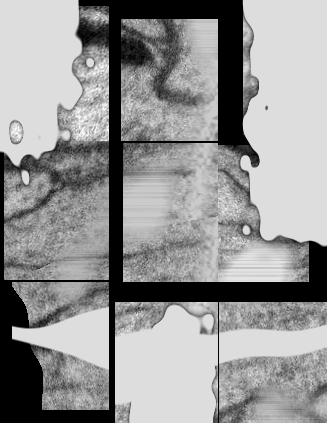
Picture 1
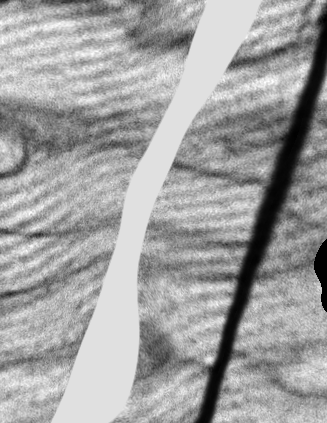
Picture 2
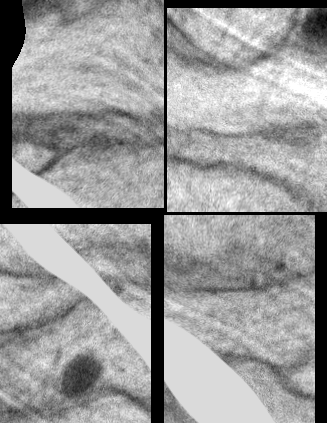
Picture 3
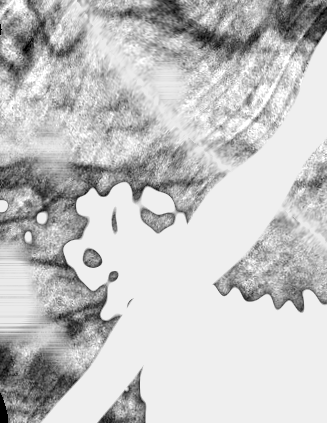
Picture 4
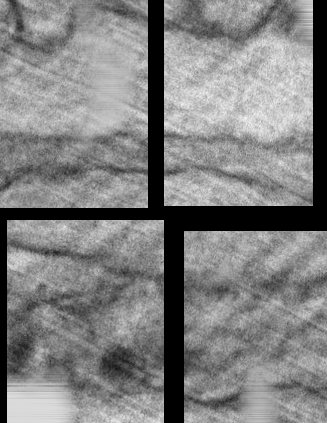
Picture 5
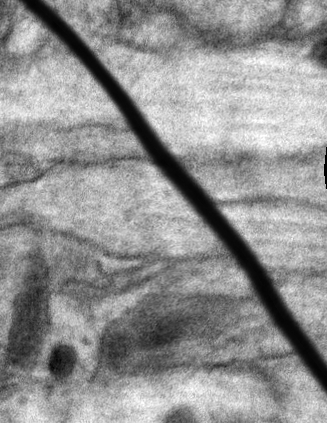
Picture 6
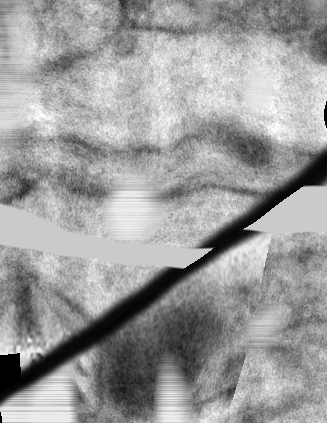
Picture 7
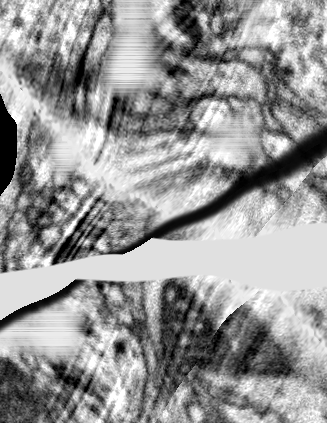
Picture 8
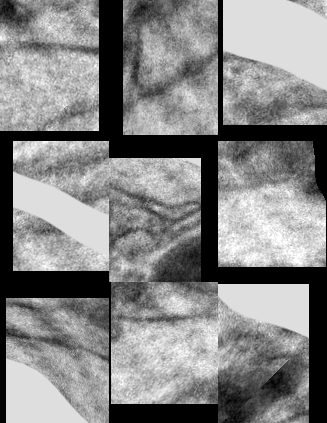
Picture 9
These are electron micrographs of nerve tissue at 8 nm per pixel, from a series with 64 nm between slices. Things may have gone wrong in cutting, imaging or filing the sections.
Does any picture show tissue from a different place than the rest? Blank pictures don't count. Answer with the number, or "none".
8

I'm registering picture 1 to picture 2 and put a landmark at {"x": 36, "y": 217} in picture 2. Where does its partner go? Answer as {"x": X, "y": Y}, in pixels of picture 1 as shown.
{"x": 50, "y": 248}

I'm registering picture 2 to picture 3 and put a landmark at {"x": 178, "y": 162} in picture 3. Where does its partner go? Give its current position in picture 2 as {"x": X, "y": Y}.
{"x": 178, "y": 170}

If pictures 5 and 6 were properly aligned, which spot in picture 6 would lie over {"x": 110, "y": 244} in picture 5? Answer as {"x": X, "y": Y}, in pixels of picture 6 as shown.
{"x": 111, "y": 226}

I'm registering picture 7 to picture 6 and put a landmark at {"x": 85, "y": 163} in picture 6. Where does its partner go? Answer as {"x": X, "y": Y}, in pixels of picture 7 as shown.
{"x": 73, "y": 187}

